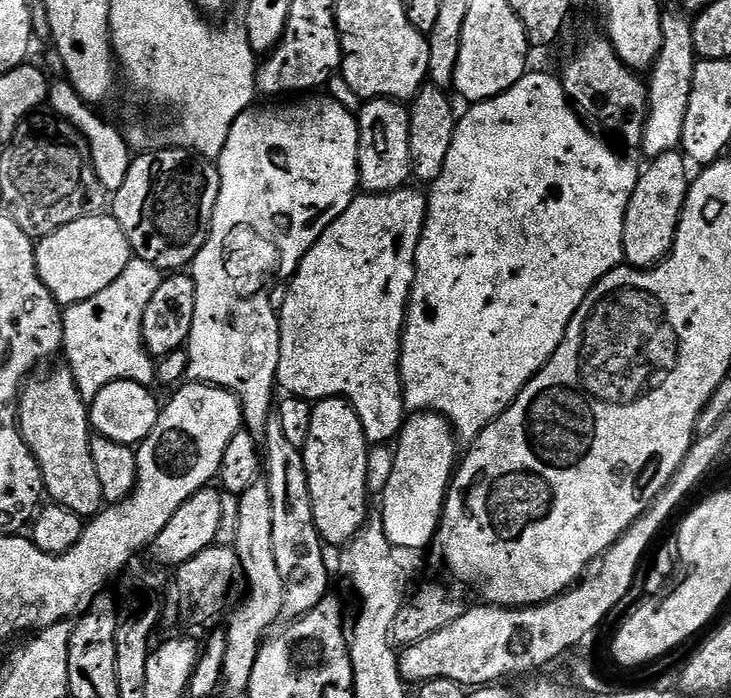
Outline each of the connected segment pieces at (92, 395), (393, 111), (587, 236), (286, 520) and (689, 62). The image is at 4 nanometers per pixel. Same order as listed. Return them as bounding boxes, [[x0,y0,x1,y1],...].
[[61,257,164,404],[358,100,412,193],[400,70,638,442],[262,418,329,622],[642,10,698,158]]

